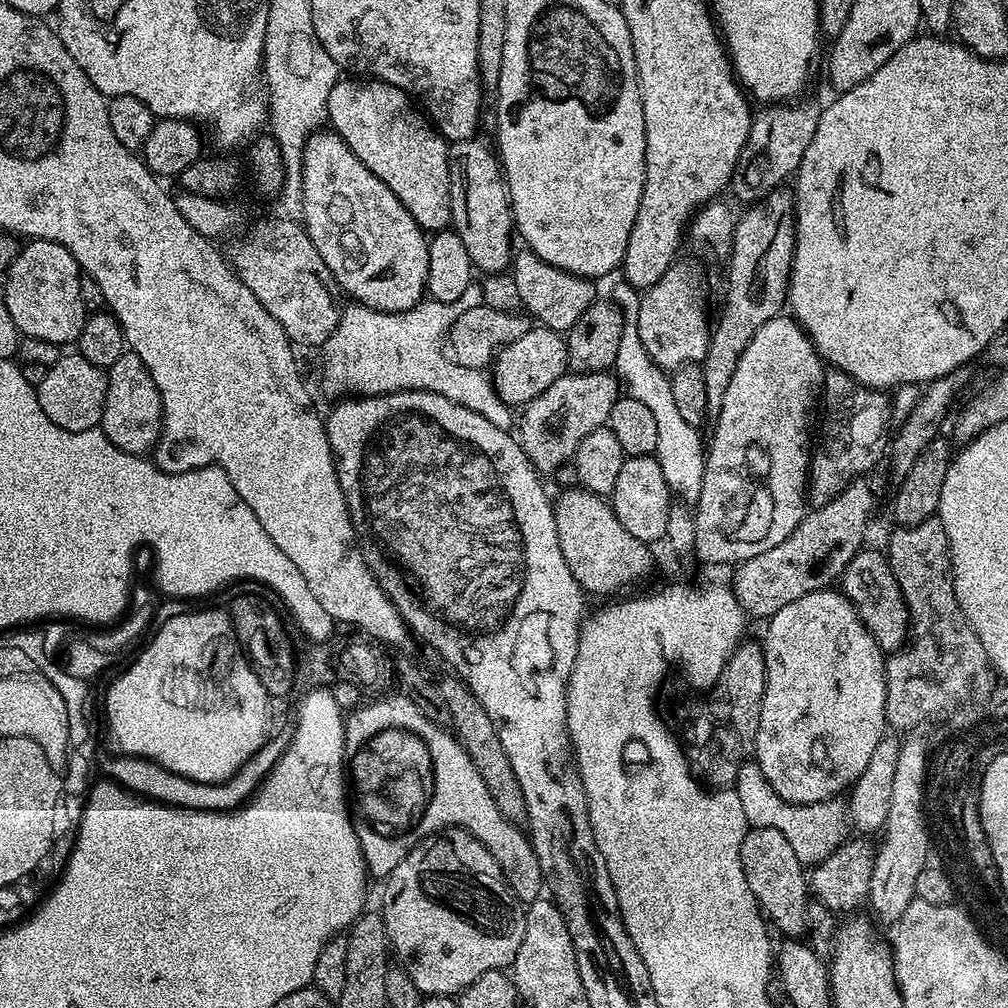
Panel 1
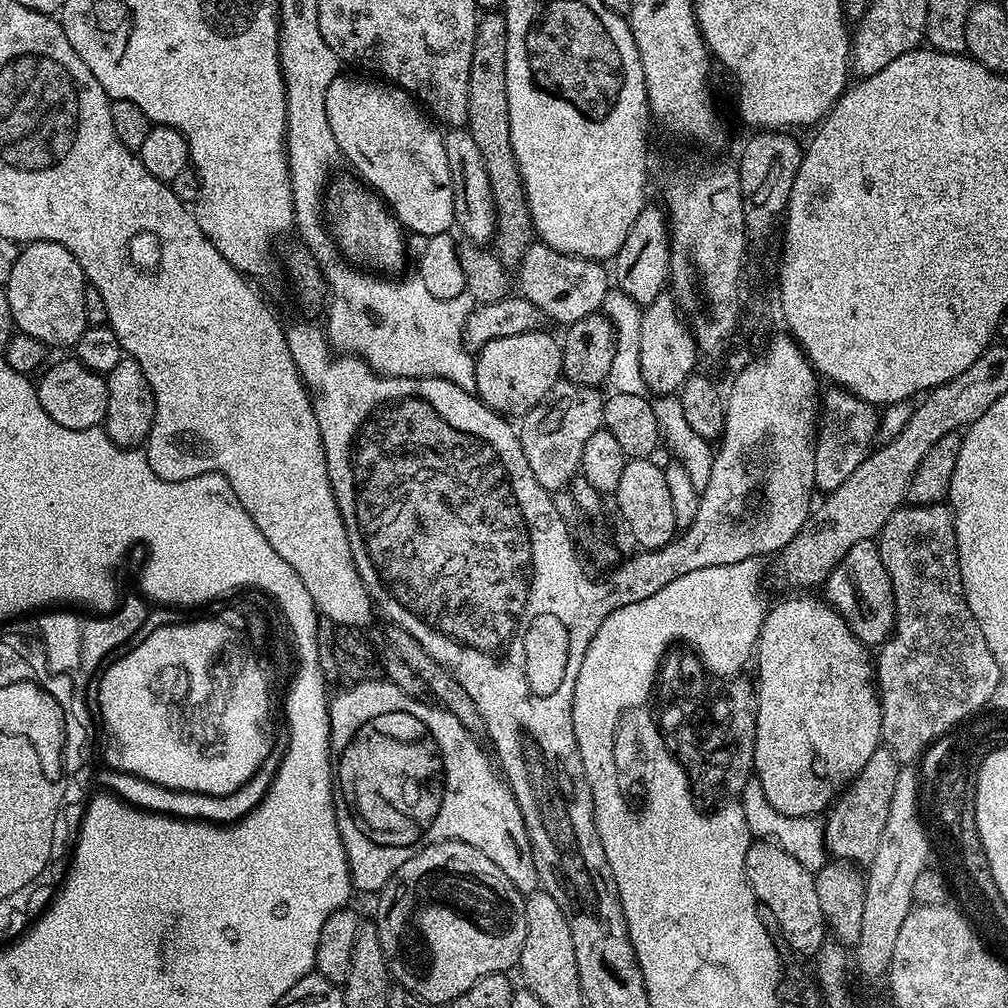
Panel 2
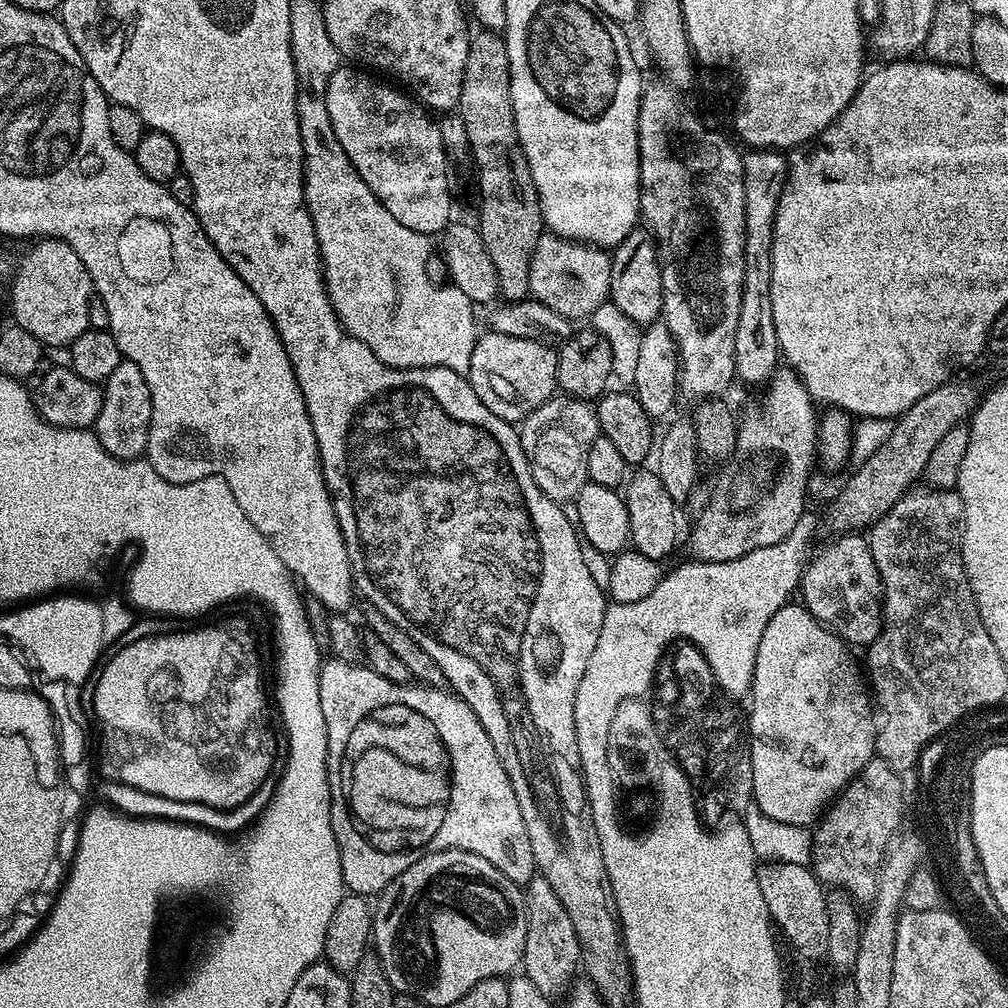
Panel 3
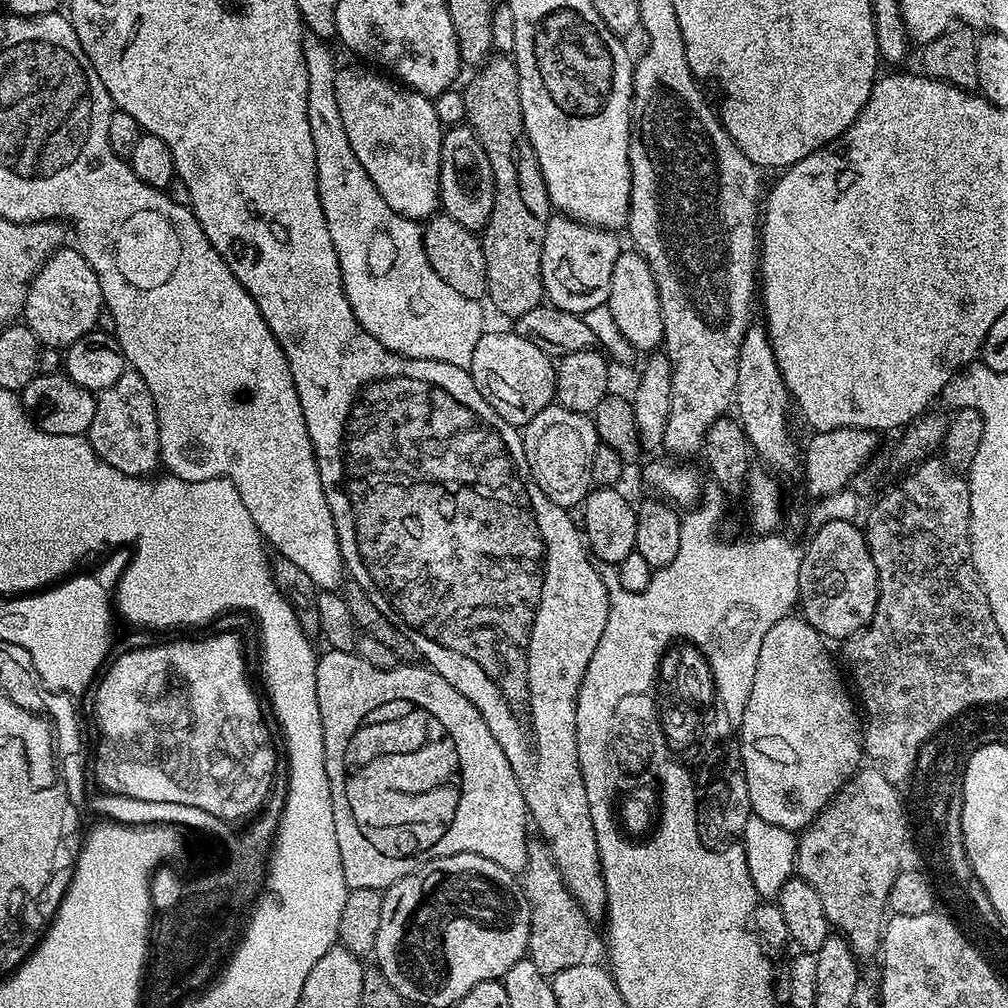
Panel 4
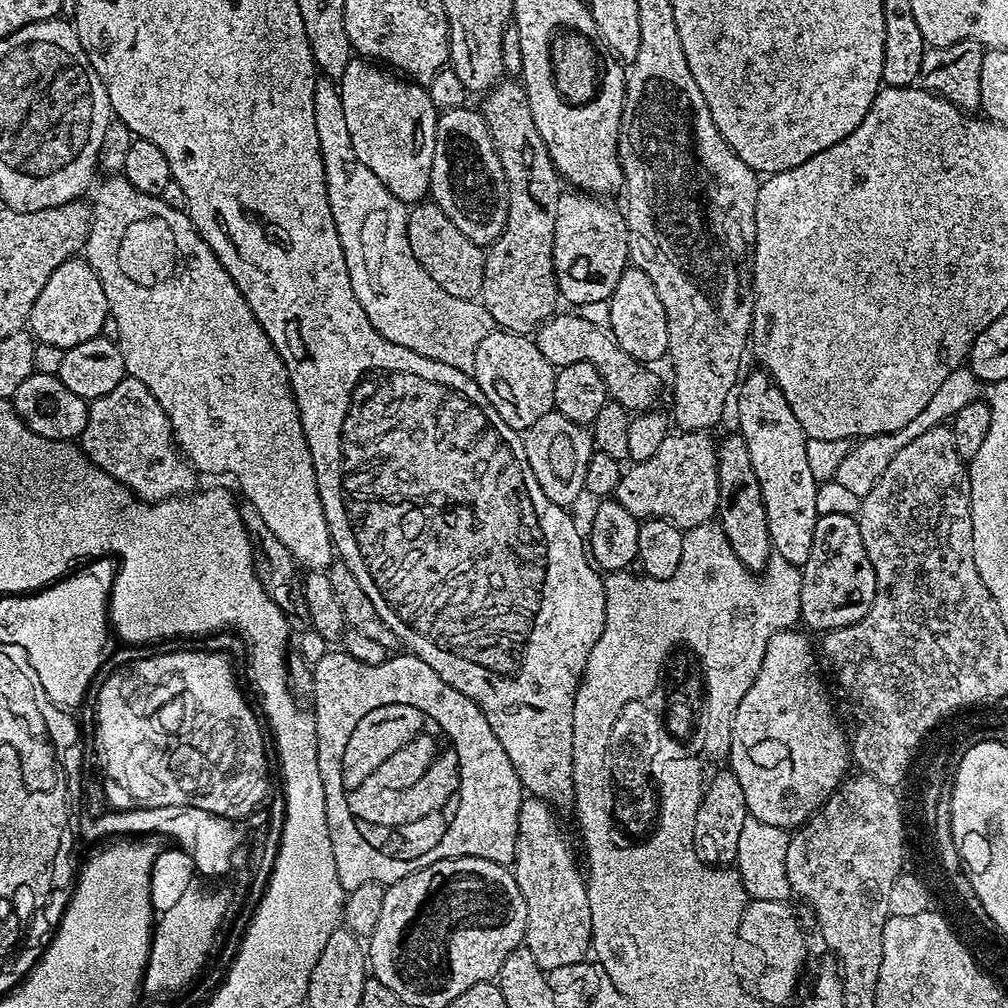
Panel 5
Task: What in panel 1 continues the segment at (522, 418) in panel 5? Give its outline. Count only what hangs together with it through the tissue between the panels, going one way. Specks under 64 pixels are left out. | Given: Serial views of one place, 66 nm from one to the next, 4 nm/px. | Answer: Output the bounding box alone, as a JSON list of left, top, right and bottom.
[490,326,568,406]

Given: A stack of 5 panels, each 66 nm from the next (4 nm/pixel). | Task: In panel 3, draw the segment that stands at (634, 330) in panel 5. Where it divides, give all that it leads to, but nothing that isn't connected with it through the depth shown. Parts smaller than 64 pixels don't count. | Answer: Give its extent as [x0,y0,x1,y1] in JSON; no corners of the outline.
[610,230,664,326]

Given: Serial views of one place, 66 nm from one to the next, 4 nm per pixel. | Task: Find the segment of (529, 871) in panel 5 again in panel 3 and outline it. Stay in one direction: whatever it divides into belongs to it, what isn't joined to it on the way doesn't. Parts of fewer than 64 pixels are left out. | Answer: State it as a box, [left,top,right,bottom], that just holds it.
[522,874,582,998]

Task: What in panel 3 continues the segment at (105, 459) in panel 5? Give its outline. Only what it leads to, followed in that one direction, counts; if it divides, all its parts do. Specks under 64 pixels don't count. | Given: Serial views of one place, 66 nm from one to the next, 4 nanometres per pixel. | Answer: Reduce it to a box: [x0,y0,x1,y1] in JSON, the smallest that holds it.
[94,359,150,460]

